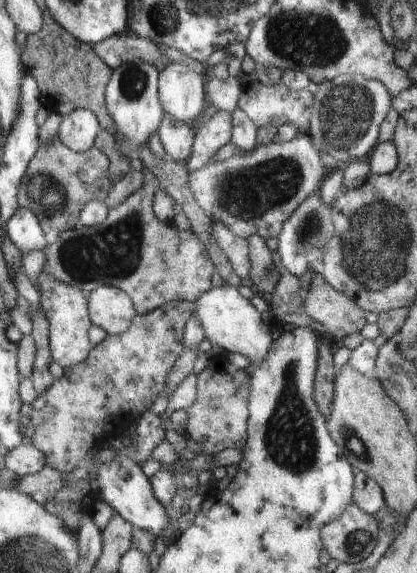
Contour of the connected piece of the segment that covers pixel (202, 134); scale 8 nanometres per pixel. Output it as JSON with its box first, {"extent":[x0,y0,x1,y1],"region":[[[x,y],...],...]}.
{"extent":[188,111,232,173],"region":[[[215,111],[206,125],[202,123],[202,125],[194,126],[194,143],[192,143],[192,153],[188,159],[189,173],[212,162],[218,149],[230,144],[232,139],[230,129],[232,129],[231,114],[224,111]]]}

